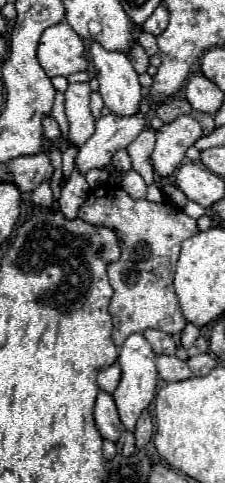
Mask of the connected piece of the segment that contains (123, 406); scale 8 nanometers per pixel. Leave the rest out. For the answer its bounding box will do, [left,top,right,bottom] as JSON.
[113,334,157,430]

